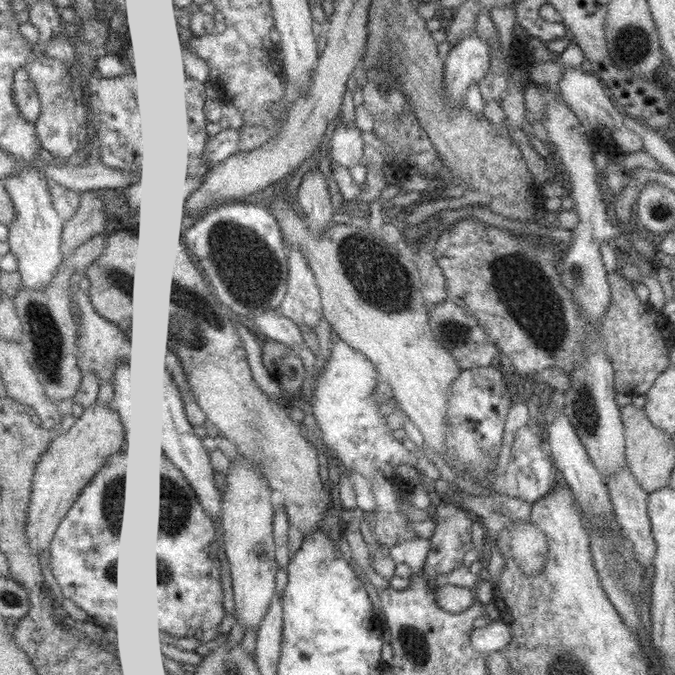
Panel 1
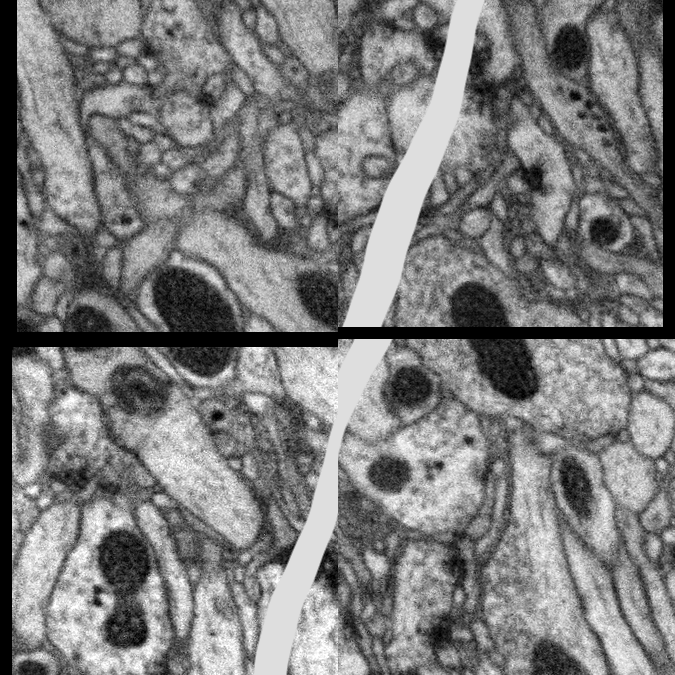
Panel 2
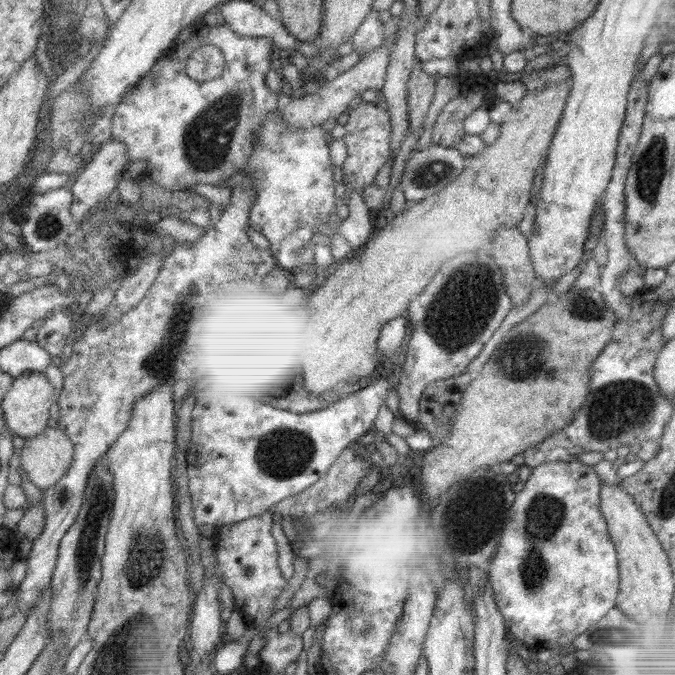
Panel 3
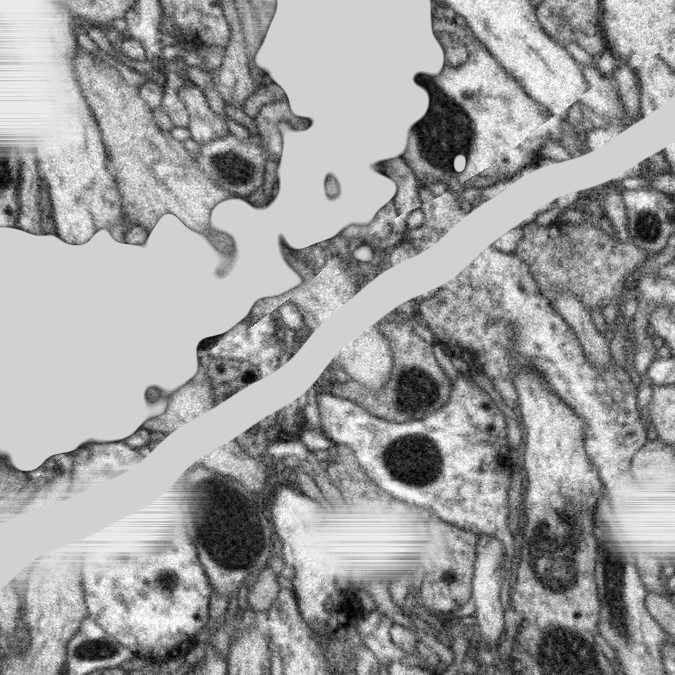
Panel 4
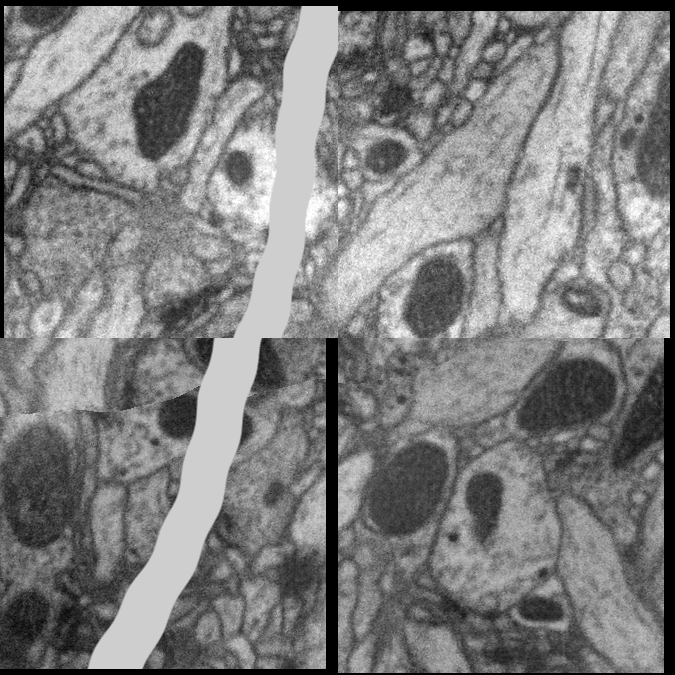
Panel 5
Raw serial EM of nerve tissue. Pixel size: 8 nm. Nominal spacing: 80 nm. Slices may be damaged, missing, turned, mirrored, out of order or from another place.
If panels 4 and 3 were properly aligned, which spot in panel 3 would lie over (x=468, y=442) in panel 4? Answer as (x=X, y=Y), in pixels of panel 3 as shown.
(x=230, y=432)

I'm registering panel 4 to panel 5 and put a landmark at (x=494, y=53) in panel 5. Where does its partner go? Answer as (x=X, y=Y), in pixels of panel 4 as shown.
(x=133, y=52)

